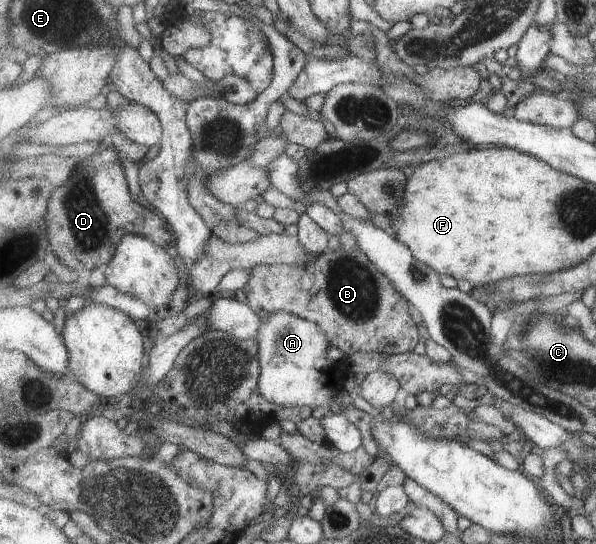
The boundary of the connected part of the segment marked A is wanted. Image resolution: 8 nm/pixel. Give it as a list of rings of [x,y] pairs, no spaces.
[[[279,311],[262,321],[256,340],[262,360],[258,388],[267,401],[286,408],[307,406],[317,409],[328,405],[327,415],[343,413],[343,405],[335,398],[345,390],[343,383],[350,368],[345,359],[333,362],[327,359],[327,350],[333,345],[317,323]]]

